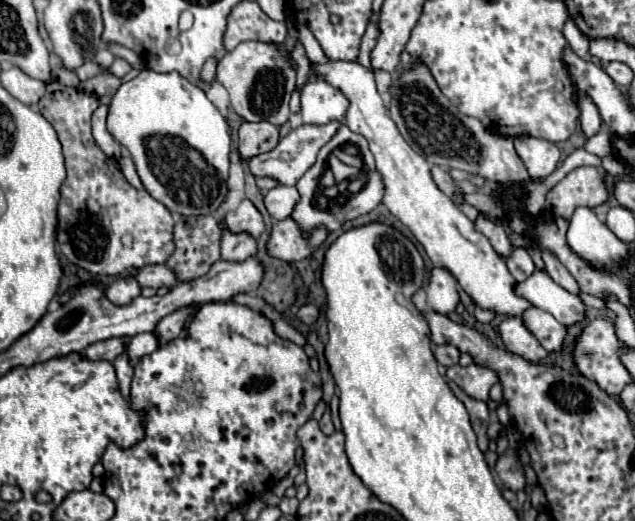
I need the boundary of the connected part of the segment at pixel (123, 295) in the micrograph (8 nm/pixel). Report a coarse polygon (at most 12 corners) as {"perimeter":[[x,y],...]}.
{"perimeter":[[122,275],[106,289],[114,305],[126,305],[138,295],[134,275]]}

